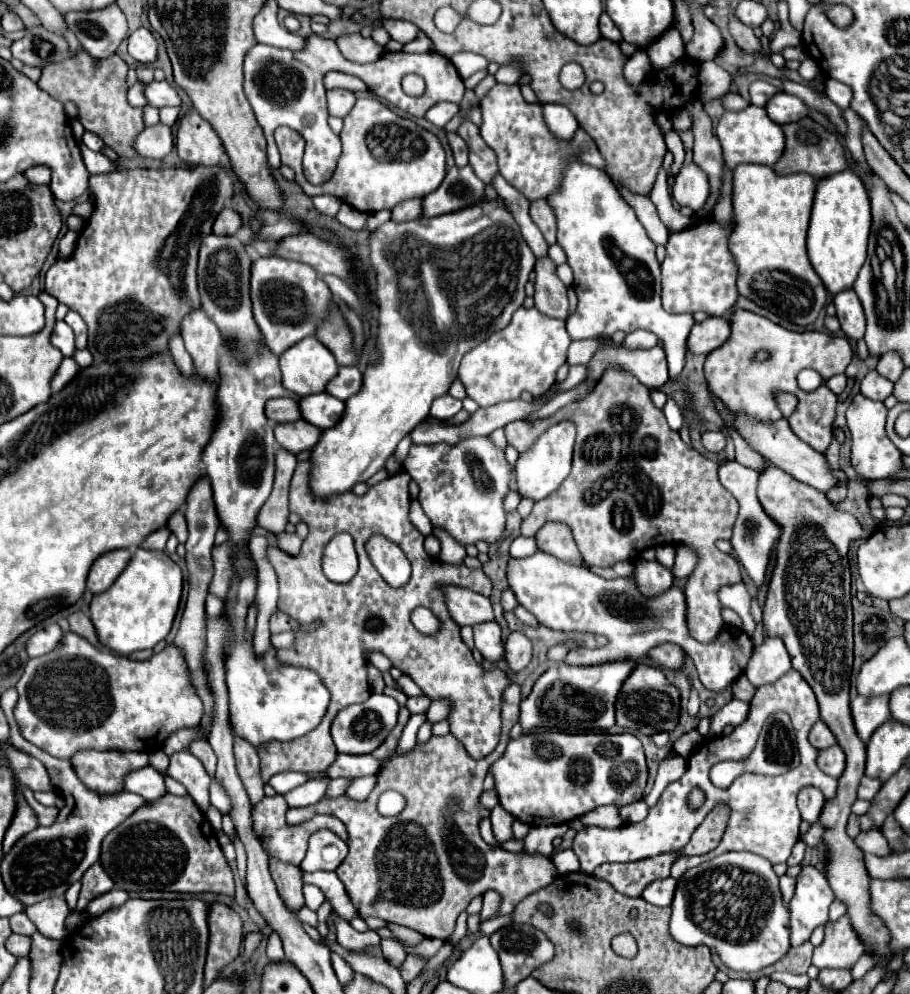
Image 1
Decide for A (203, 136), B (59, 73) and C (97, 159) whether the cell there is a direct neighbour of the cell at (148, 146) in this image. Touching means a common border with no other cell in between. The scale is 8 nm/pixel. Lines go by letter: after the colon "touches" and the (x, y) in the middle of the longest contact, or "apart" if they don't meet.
A: touches (174, 143)
B: touches (134, 140)
C: apart

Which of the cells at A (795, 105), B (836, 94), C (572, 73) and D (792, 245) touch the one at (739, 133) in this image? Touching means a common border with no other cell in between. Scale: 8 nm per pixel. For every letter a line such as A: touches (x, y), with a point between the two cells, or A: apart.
A: touches (770, 118)
B: apart
C: apart
D: touches (753, 163)

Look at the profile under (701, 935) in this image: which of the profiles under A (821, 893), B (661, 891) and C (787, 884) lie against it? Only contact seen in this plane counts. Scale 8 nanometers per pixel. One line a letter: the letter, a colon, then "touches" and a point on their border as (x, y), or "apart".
A: touches (790, 928)
B: touches (673, 893)
C: touches (781, 894)

